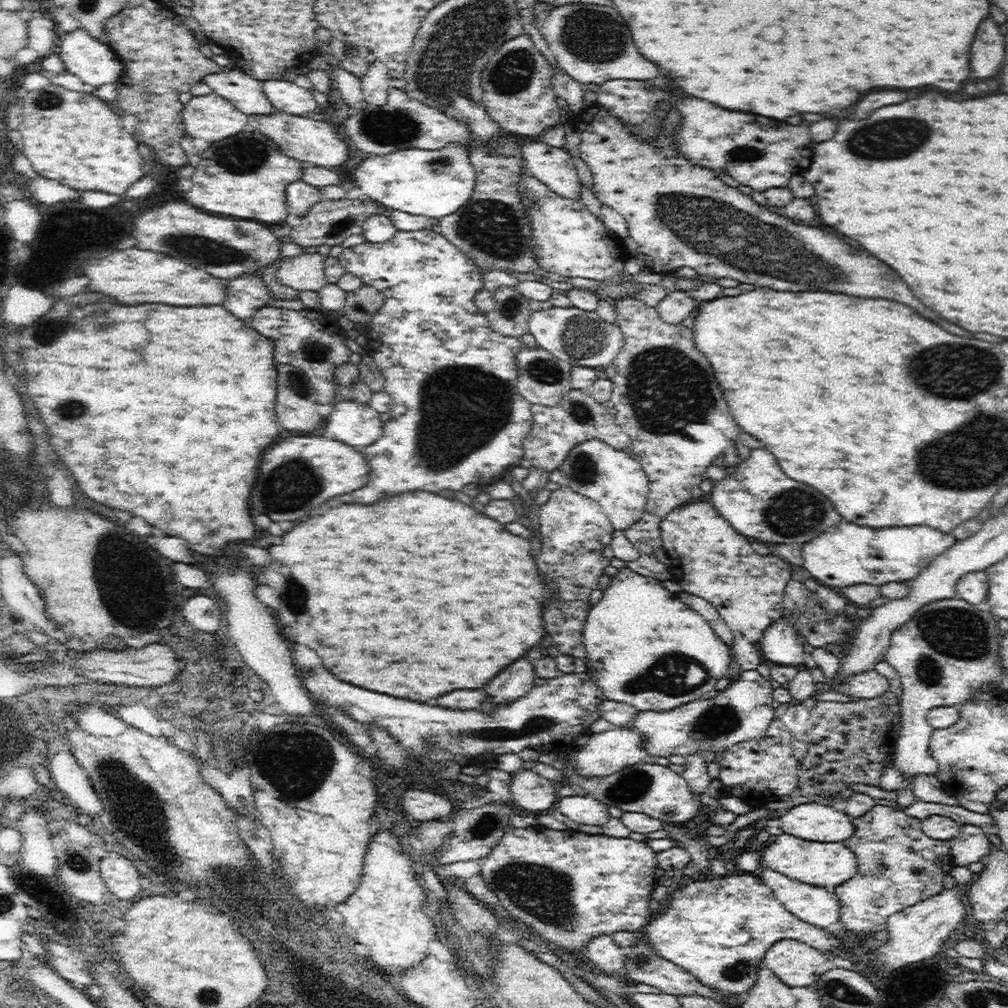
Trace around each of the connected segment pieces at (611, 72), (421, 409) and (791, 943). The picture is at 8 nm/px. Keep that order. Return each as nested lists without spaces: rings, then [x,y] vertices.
[[[566,4],[544,14],[539,26],[548,47],[554,54],[558,67],[576,82],[602,84],[607,80],[650,80],[660,74],[658,64],[646,60],[628,30],[626,20],[614,6],[596,4]]]
[[[431,229],[404,231],[396,230],[392,238],[386,242],[374,243],[366,240],[354,247],[344,248],[344,253],[337,259],[345,268],[345,272],[352,273],[362,279],[365,285],[378,289],[384,295],[383,305],[376,314],[372,315],[370,325],[366,327],[369,343],[367,349],[374,357],[374,362],[380,367],[384,375],[383,390],[393,399],[391,420],[383,423],[382,436],[369,444],[363,450],[366,459],[370,462],[370,482],[364,488],[358,488],[346,496],[344,502],[358,502],[358,504],[372,504],[384,496],[392,496],[394,492],[412,492],[412,490],[426,490],[426,492],[440,492],[440,490],[462,490],[468,484],[481,487],[502,481],[509,471],[519,465],[524,458],[523,440],[530,432],[532,414],[531,404],[518,392],[518,367],[516,356],[525,344],[520,337],[502,335],[490,326],[486,315],[478,309],[474,302],[477,292],[483,287],[481,268],[474,263],[464,252],[455,247],[445,236]]]
[[[785,939],[778,942],[765,955],[763,964],[764,967],[770,969],[772,973],[790,987],[808,987],[814,985],[814,982],[816,982],[822,974],[835,968],[834,962],[831,962],[830,958],[822,954],[822,952],[818,951],[816,948],[812,948],[812,946],[808,944],[793,939]]]

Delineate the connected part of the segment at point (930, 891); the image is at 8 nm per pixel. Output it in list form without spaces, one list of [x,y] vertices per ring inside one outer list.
[[[875,804],[866,814],[853,818],[853,823],[853,835],[844,843],[856,855],[857,873],[833,891],[840,901],[839,922],[844,926],[844,931],[870,936],[887,928],[886,920],[890,915],[943,891],[947,887],[944,878],[956,864],[950,853],[950,842],[926,836],[922,821],[905,814],[904,808],[896,809],[894,806]]]

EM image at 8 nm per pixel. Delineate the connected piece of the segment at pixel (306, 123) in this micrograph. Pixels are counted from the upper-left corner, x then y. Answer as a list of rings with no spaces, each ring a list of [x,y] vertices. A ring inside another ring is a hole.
[[[278,111],[273,114],[253,116],[260,121],[257,130],[274,140],[288,156],[302,161],[305,165],[338,168],[348,160],[348,144],[340,140],[338,132],[328,122],[315,120],[306,114],[290,115]]]

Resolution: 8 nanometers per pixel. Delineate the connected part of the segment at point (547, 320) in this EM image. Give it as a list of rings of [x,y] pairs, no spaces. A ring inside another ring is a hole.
[[[551,307],[533,311],[528,320],[529,333],[534,336],[537,346],[551,352],[555,357],[565,359],[572,367],[605,368],[616,358],[624,344],[624,333],[618,323],[604,321],[596,311],[587,311],[576,307]]]

